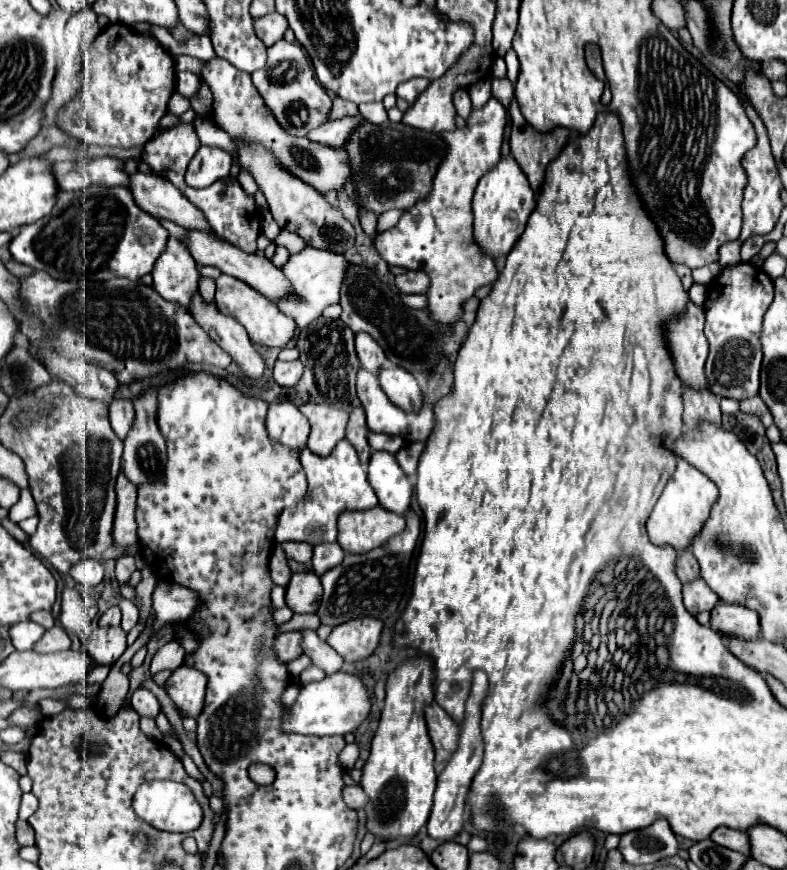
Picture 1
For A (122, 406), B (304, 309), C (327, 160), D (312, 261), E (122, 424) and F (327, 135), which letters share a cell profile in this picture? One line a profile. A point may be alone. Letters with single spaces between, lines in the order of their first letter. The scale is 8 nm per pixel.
A E
B D
C
F

